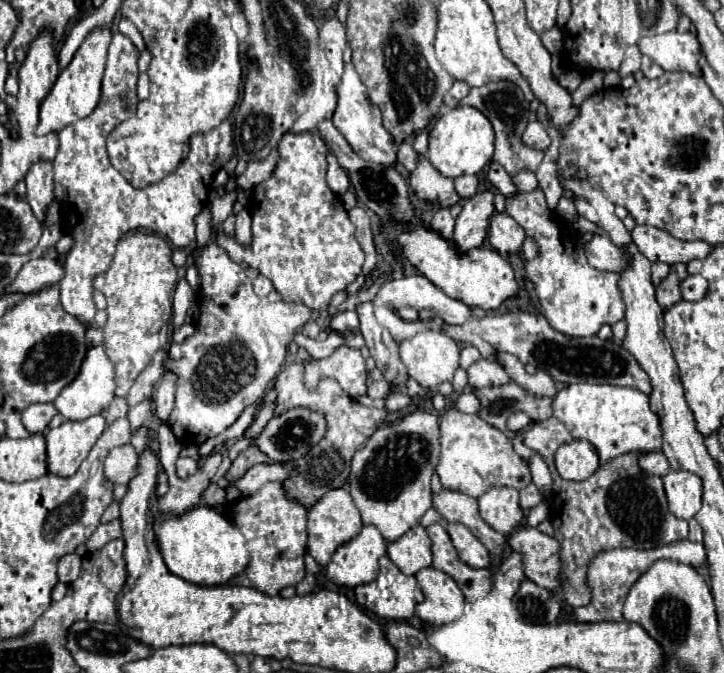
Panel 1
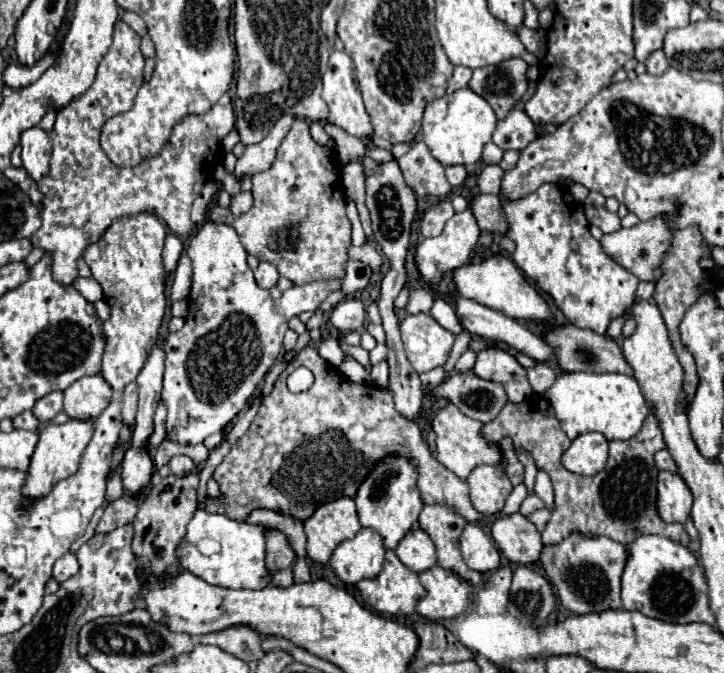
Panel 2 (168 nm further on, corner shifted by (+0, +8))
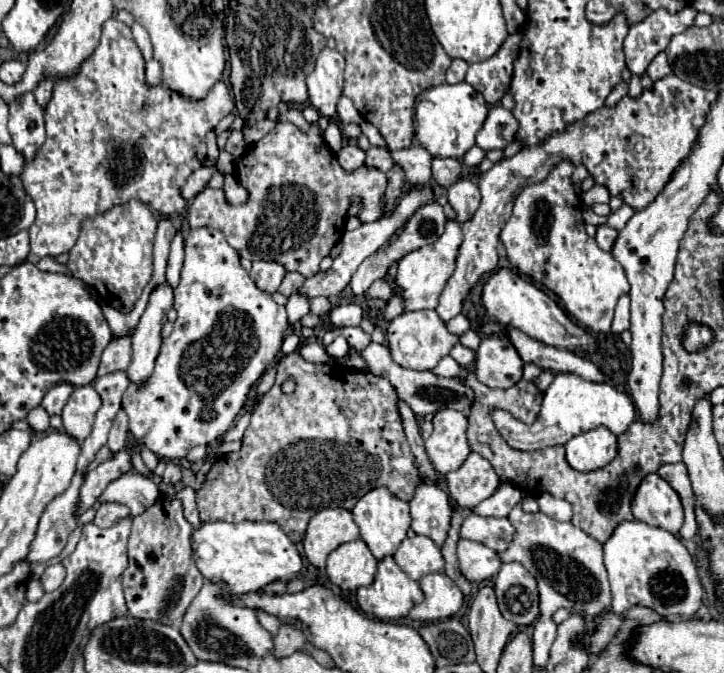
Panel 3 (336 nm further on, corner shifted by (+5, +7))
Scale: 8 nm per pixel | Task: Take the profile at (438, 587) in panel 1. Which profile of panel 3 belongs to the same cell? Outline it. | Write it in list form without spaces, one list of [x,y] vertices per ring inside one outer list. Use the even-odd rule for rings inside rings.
[[[430,573],[422,577],[420,589],[424,591],[424,603],[410,609],[410,619],[420,623],[434,623],[456,615],[464,603],[462,591],[444,573]]]

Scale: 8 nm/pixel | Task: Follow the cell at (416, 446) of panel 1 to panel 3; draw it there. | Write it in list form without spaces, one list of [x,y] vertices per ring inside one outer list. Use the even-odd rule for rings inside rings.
[[[372,489],[370,493],[366,493],[356,503],[356,507],[352,509],[352,513],[354,513],[356,525],[360,527],[362,541],[368,545],[368,549],[372,551],[372,555],[376,559],[384,559],[388,555],[394,555],[396,549],[398,549],[398,545],[406,539],[406,533],[410,529],[408,503],[392,497],[392,493],[388,493],[388,489]]]

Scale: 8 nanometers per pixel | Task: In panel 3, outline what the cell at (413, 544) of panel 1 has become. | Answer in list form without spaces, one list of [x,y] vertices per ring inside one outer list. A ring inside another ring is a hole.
[[[422,535],[406,537],[394,553],[394,561],[414,581],[428,573],[438,573],[444,569],[444,557],[440,553],[440,547],[430,537]]]

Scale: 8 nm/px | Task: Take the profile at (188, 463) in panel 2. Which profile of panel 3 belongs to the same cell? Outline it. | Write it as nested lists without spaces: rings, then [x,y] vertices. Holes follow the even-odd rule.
[[[168,463],[166,465],[166,471],[164,471],[164,475],[162,475],[162,481],[166,483],[166,485],[178,485],[180,483],[180,479],[182,479],[182,473],[180,473],[180,467],[176,465],[176,463]]]

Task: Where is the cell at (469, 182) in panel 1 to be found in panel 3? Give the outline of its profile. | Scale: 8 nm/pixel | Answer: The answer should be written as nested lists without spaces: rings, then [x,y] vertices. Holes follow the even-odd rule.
[[[434,157],[432,159],[432,179],[442,185],[442,187],[450,187],[456,179],[460,177],[460,161],[454,157]]]

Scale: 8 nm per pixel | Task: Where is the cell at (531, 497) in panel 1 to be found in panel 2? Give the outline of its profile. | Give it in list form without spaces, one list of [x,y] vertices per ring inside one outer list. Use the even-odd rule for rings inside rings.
[[[525,484],[515,486],[513,492],[509,494],[507,502],[505,502],[503,512],[505,512],[505,514],[515,514],[515,512],[519,512],[519,506],[521,506],[521,502],[525,500],[525,496],[527,496],[527,488],[525,488]]]

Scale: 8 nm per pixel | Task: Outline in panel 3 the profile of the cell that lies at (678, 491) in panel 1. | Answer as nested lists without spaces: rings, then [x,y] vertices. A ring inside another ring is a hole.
[[[650,473],[640,481],[630,509],[636,519],[666,529],[674,535],[684,521],[680,497],[676,497],[676,491],[658,473]]]

